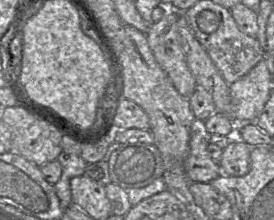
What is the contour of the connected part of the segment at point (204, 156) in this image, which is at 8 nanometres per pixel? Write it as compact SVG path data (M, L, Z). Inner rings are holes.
M196 118L190 128L189 153L184 161L185 172L194 182L211 182L222 172L208 150L210 133L203 120Z

